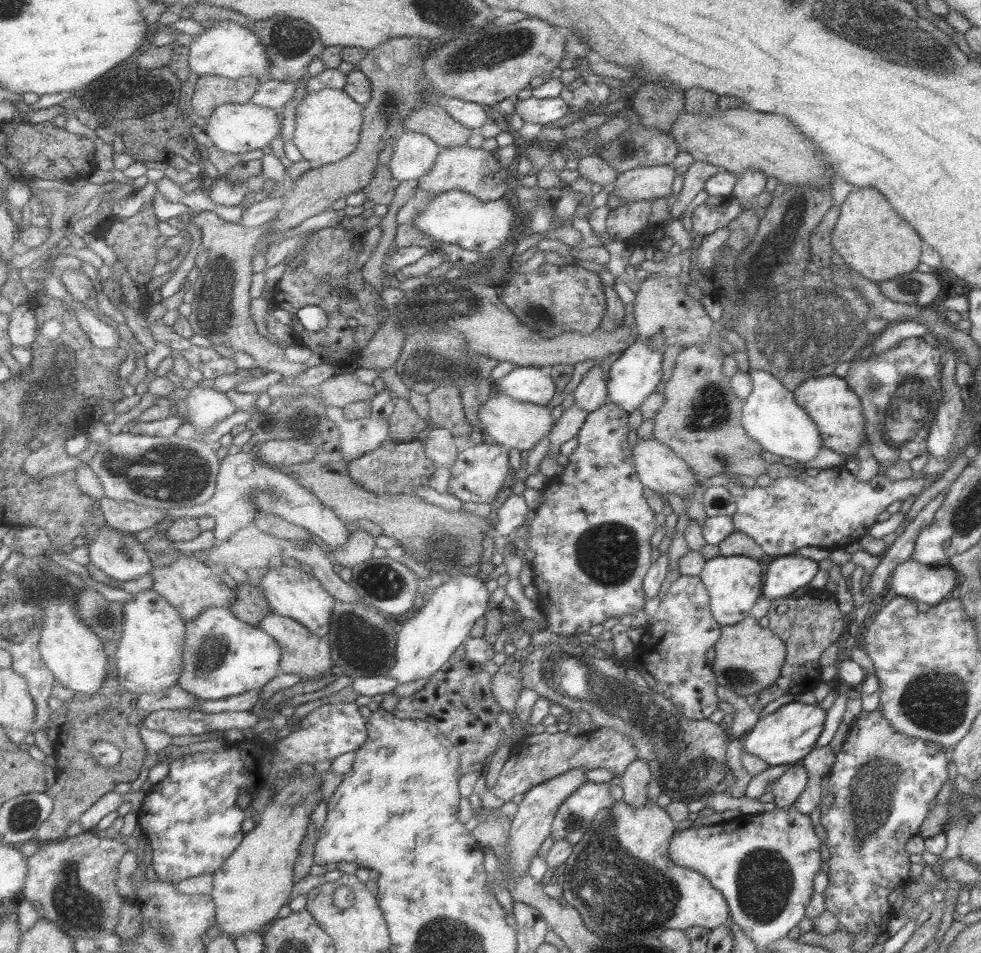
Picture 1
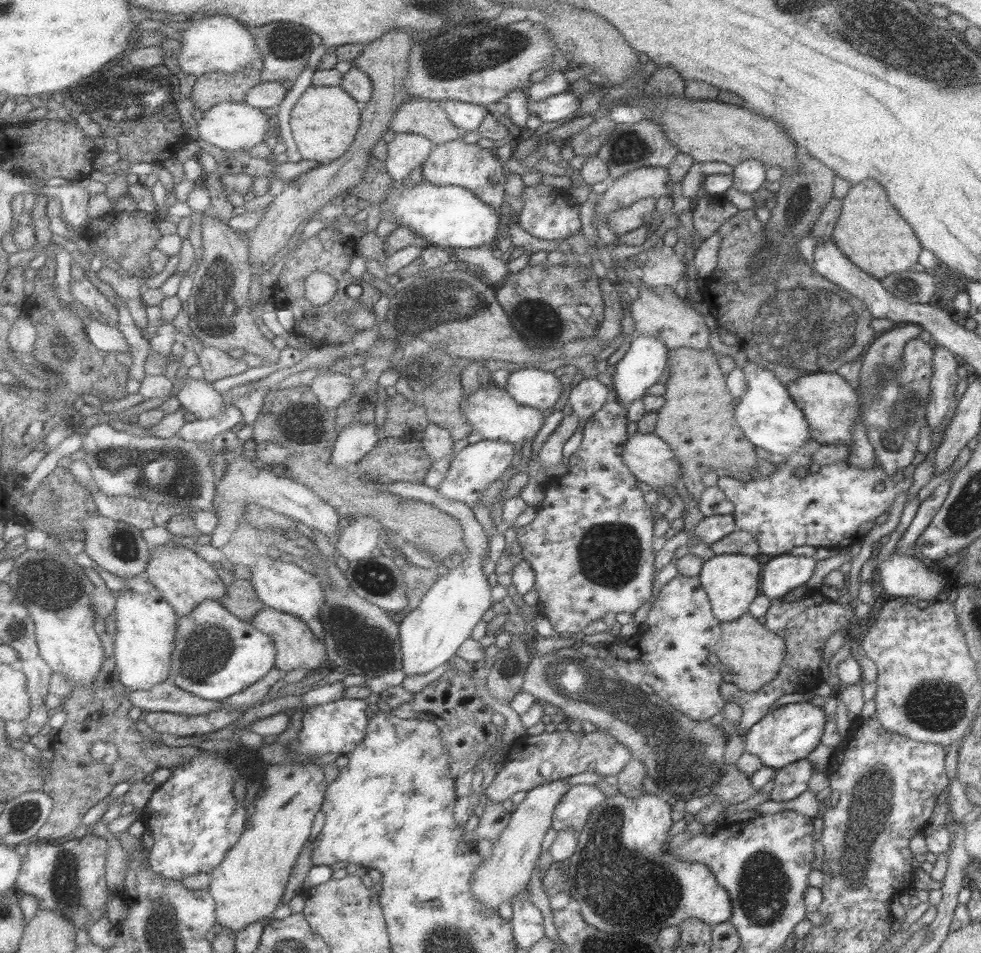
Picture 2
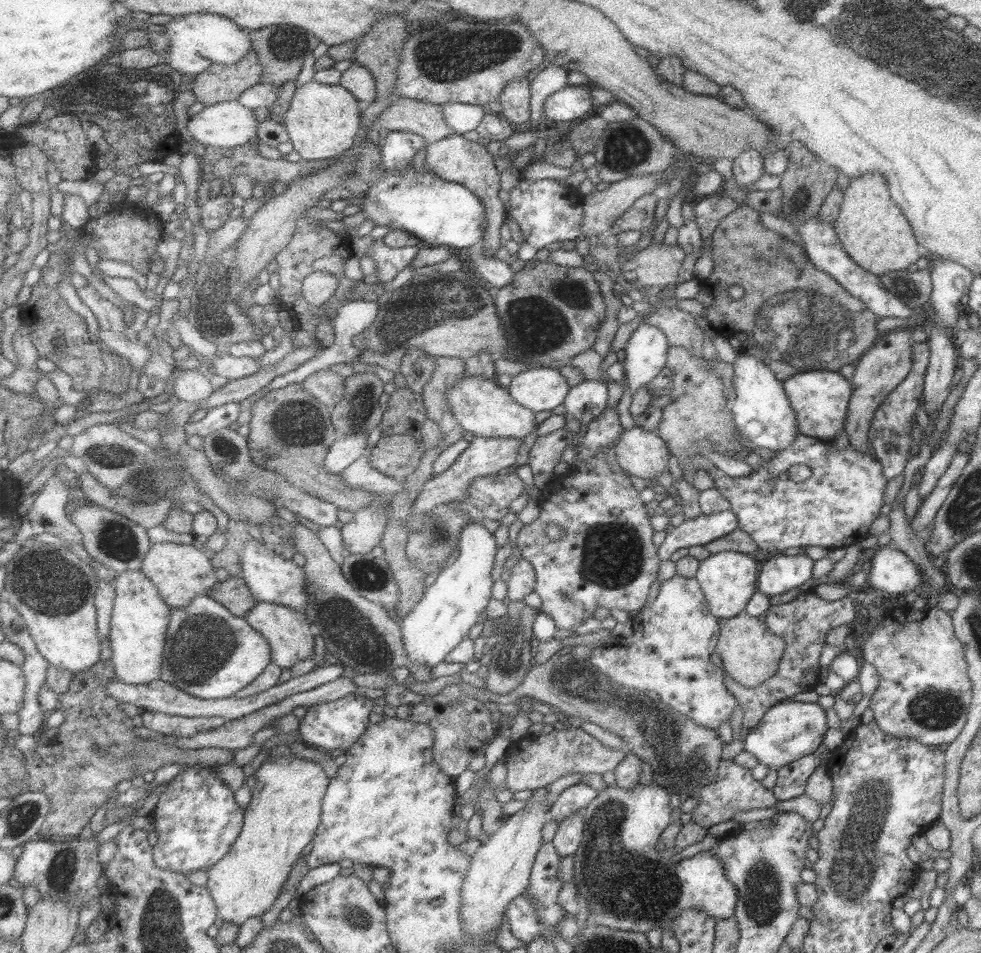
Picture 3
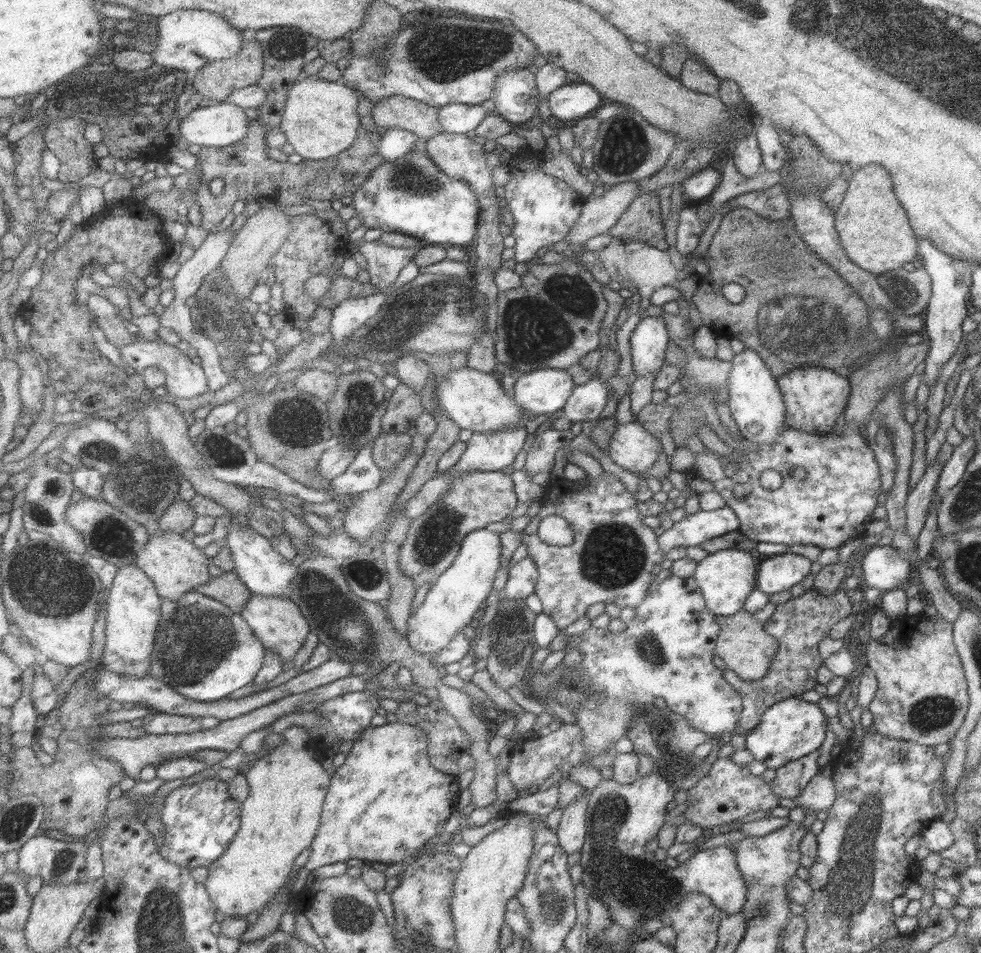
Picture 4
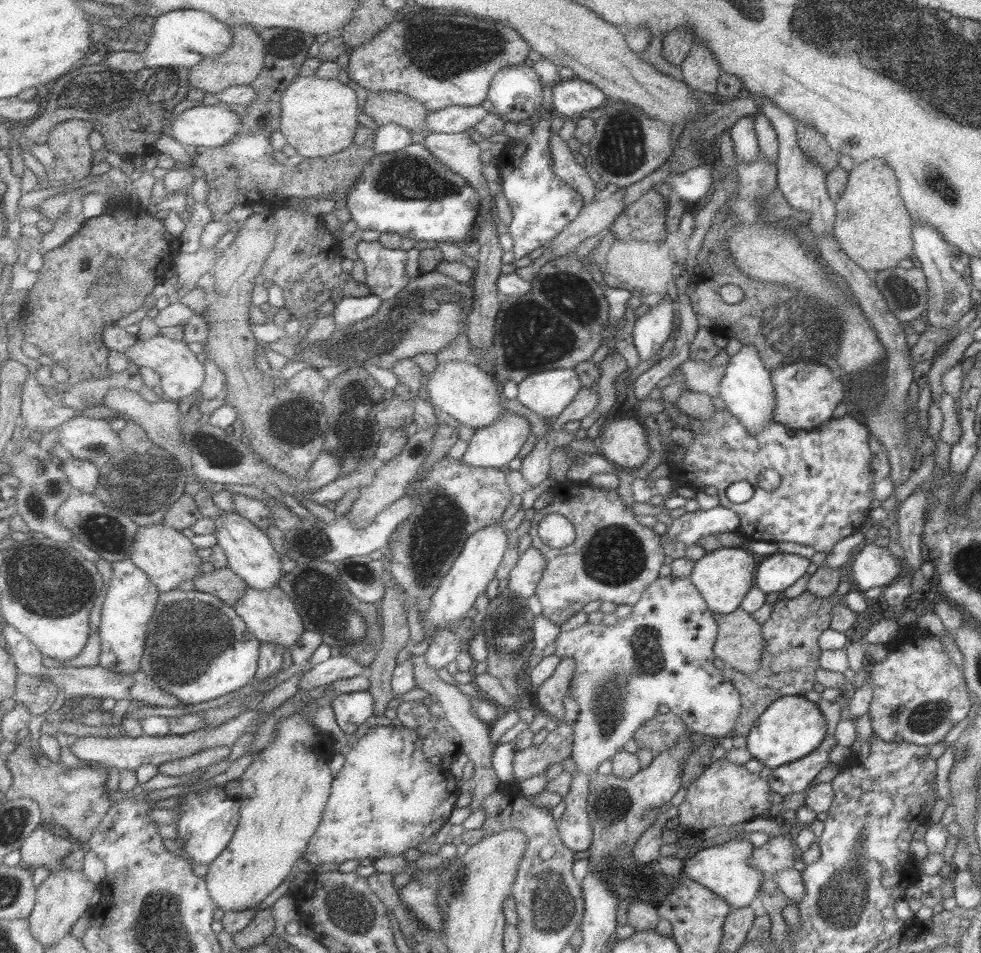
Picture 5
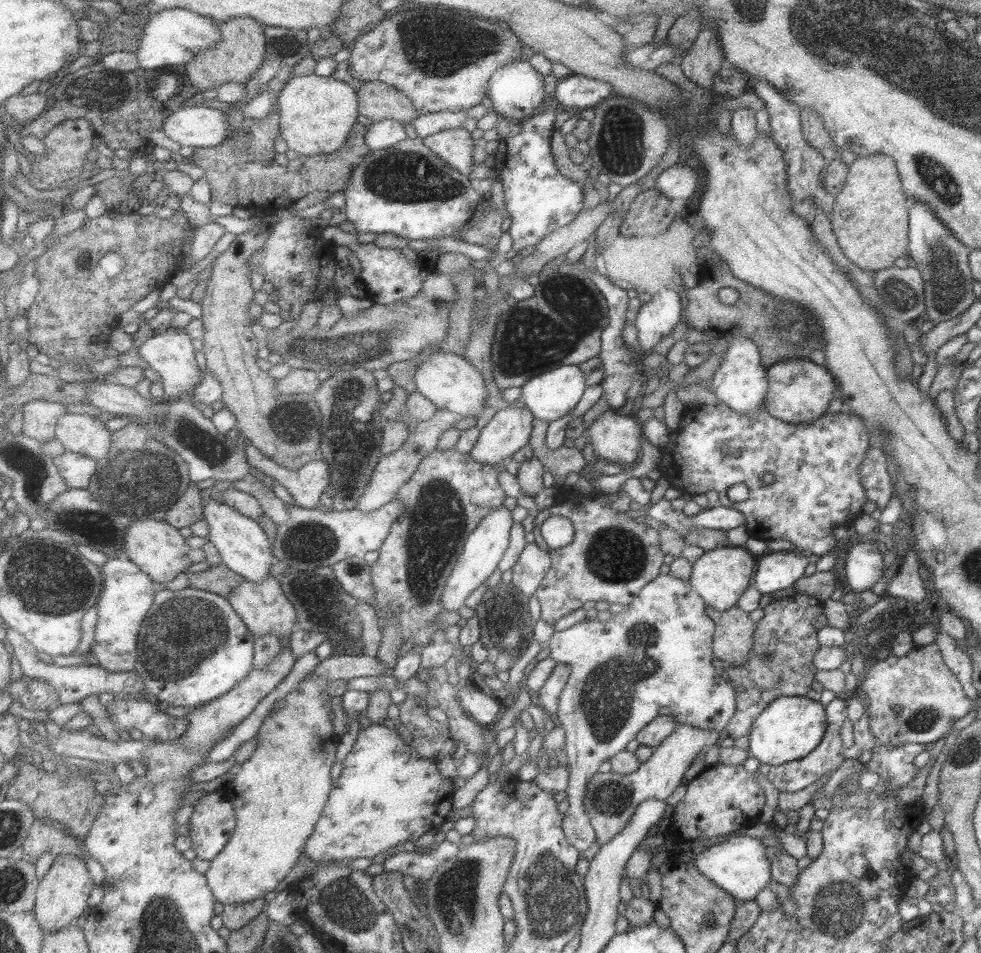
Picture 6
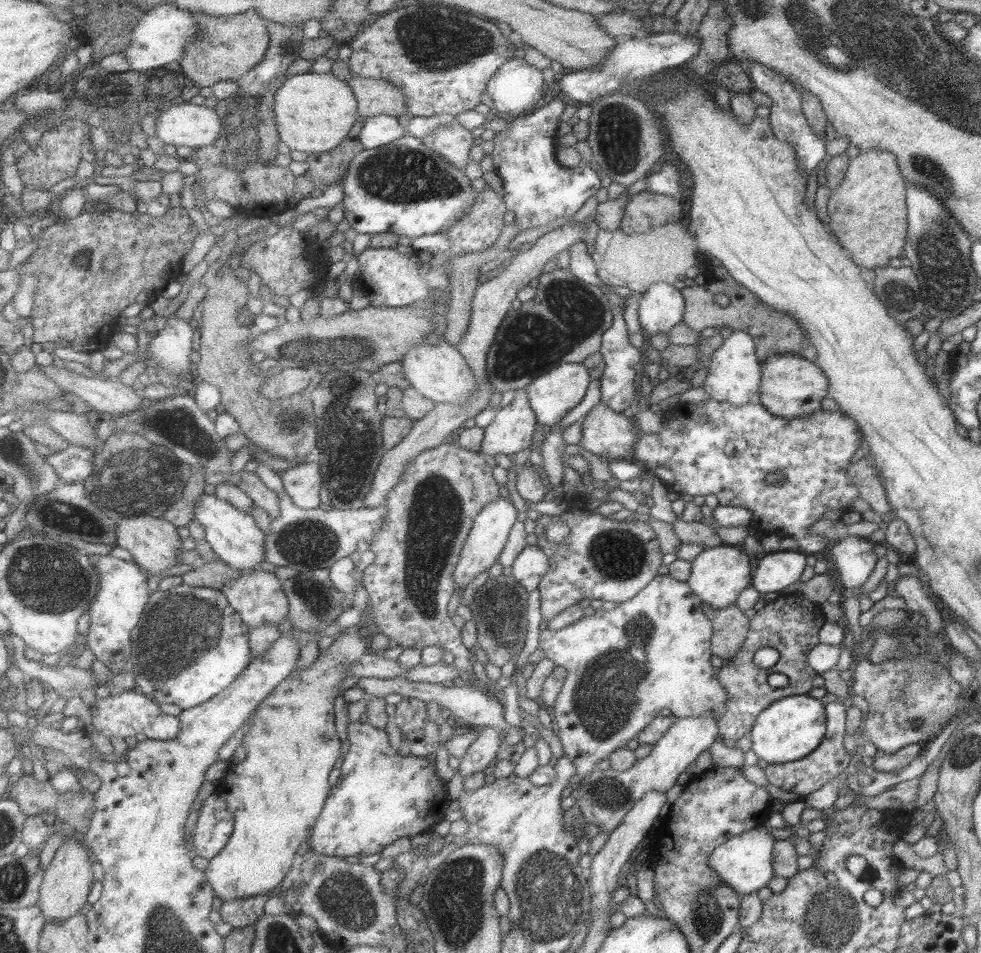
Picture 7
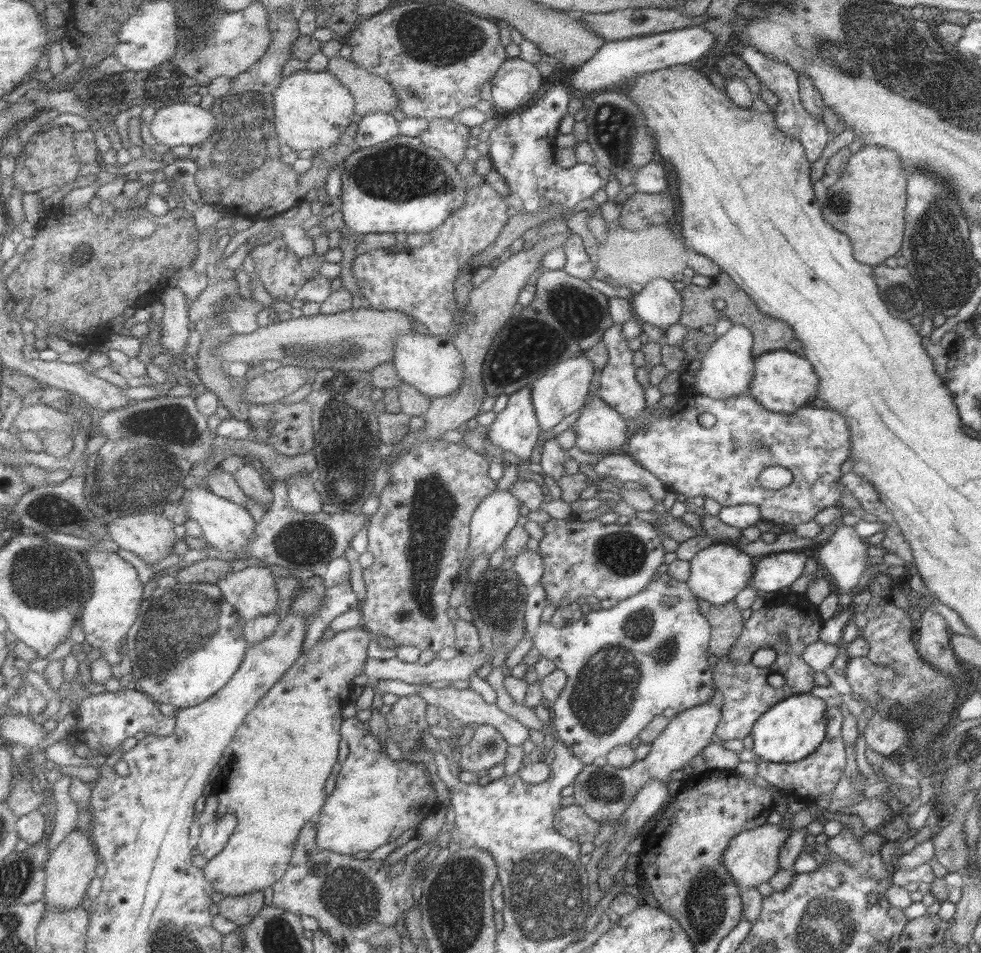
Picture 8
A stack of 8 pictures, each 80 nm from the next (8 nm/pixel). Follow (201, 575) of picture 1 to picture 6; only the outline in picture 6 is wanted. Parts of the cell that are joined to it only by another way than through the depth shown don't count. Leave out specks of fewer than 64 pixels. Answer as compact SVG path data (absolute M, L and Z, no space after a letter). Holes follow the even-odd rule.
M138 520L133 522L126 534L125 555L134 560L162 588L166 582L173 582L179 574L193 566L191 542L181 534L175 525L163 520Z

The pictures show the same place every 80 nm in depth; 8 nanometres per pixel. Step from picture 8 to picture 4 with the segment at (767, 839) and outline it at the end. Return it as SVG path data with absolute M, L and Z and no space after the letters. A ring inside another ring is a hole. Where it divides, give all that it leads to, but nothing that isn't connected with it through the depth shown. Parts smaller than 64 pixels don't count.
M652 770L647 776L639 776L631 784L619 784L613 779L601 779L587 797L585 812L585 840L578 850L578 864L581 866L580 883L586 892L596 896L607 909L608 917L621 928L633 930L642 928L642 920L650 916L660 918L660 914L677 904L686 894L698 892L710 898L711 904L725 912L735 914L743 904L745 887L736 867L734 852L728 846L718 846L700 850L693 859L686 860L681 868L668 869L664 861L657 861L652 852L645 852L645 844L657 834L657 830L668 822L666 817L673 796L677 792L672 782L665 780L660 772Z

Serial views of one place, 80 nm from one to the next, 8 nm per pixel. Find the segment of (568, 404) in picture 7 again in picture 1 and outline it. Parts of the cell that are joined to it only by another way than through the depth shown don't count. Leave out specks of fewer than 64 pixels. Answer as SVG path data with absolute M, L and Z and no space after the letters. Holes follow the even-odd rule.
M513 367L495 381L495 391L515 400L547 405L556 393L552 377L540 367Z

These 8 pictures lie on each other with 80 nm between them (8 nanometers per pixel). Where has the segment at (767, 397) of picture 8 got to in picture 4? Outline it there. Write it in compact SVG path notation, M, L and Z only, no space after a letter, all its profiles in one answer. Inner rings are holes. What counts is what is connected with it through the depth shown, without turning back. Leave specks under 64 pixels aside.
M797 367L779 376L776 381L786 408L786 426L813 434L827 432L835 425L835 420L845 408L850 393L848 379L828 368Z

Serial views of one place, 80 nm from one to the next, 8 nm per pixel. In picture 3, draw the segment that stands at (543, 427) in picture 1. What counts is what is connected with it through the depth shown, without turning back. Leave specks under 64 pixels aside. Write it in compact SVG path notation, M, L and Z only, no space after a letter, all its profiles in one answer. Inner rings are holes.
M466 376L456 384L448 397L453 409L453 414L463 425L463 428L473 436L487 438L519 438L523 439L537 426L535 413L518 401L515 401L508 389L496 380L489 380L485 376Z

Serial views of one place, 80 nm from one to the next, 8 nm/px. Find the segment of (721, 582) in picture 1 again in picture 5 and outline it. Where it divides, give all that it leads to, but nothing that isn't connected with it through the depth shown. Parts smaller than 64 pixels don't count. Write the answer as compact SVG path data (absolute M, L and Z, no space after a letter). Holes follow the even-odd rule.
M741 547L718 548L706 552L695 561L689 580L700 592L707 610L717 614L729 614L739 608L745 593L751 588L753 572L755 572L755 558L749 550Z

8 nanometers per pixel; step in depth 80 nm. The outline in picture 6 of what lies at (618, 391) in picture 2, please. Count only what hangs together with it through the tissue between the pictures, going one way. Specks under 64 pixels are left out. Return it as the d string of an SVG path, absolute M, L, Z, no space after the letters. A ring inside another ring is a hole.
M662 288L651 294L651 299L643 302L633 322L637 330L637 350L644 357L654 346L673 331L675 324L682 321L681 302L675 290Z

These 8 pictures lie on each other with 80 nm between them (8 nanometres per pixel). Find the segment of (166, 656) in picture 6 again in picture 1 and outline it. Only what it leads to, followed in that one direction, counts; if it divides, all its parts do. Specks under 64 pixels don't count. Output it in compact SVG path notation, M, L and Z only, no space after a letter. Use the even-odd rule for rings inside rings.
M208 608L198 619L187 623L183 673L179 685L205 700L227 699L259 691L282 669L282 645L261 627L239 620L230 608Z

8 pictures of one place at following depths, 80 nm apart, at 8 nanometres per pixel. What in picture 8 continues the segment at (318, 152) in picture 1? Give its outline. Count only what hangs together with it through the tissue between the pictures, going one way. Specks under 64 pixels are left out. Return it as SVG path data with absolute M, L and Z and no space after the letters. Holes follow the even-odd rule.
M308 68L300 70L291 76L285 76L279 88L274 92L276 102L276 128L281 135L281 142L287 143L293 151L323 150L335 146L342 139L346 130L352 125L351 116L356 112L356 97L329 71L313 72Z

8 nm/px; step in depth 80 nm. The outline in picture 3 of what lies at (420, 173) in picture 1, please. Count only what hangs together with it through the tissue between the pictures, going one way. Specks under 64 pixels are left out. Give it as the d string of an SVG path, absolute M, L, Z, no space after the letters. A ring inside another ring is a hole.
M390 131L383 141L383 164L389 171L401 173L410 166L413 158L428 146L426 138L414 132Z

